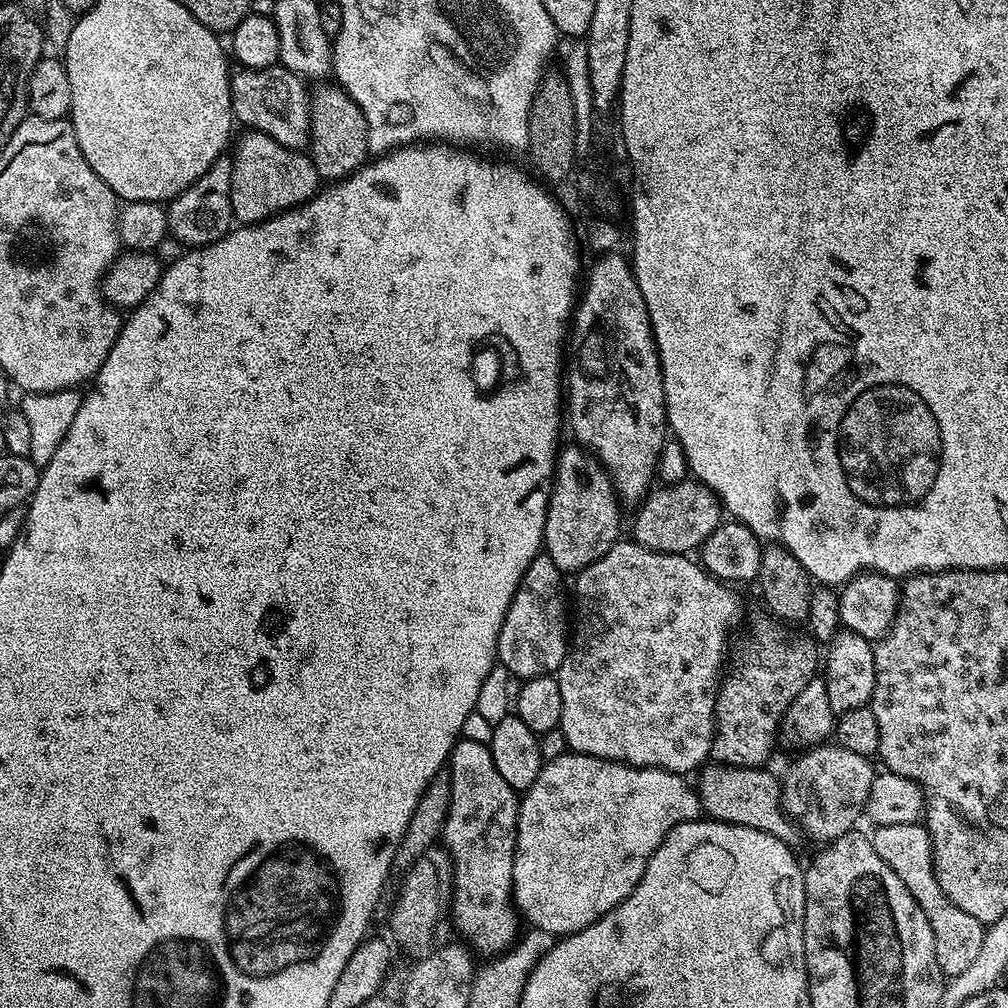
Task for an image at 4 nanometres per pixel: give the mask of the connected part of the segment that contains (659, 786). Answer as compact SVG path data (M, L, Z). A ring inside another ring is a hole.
M565 754L556 760L550 760L540 769L534 786L523 793L520 800L520 813L516 823L516 853L514 854L514 870L512 871L512 902L517 913L529 920L532 928L541 928L552 933L553 937L563 938L573 932L581 932L601 916L606 915L614 906L618 906L634 890L634 886L642 878L648 860L658 850L658 846L666 838L666 834L674 826L686 820L695 820L701 815L700 797L695 787L688 788L683 775L665 772L662 768L634 768L630 764L618 764L615 760L599 760L596 756Z

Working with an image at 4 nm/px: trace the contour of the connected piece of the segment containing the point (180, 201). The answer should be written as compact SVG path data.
M225 154L214 161L189 188L182 190L167 205L170 236L184 246L200 248L203 244L218 242L234 224L230 186L232 185L232 157Z

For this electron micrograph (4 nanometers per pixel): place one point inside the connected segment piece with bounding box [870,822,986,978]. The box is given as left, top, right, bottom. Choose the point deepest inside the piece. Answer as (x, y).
(907, 848)

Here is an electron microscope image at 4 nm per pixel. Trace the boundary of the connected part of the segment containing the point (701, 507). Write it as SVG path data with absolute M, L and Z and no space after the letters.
M685 478L678 484L664 484L658 488L649 491L635 509L631 539L652 552L695 553L722 522L720 497L695 478Z

